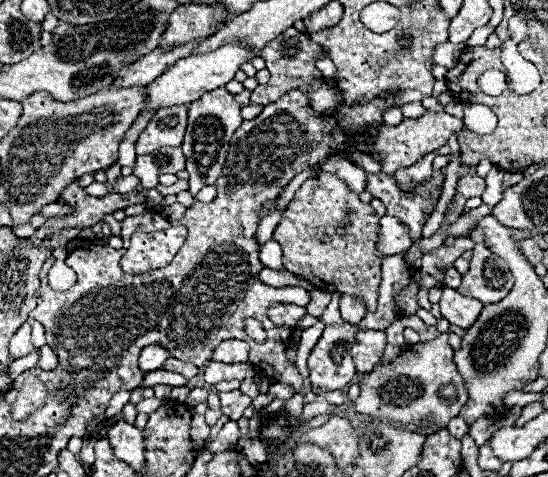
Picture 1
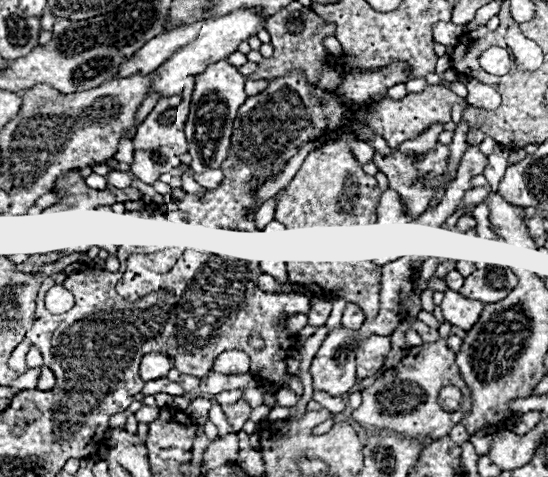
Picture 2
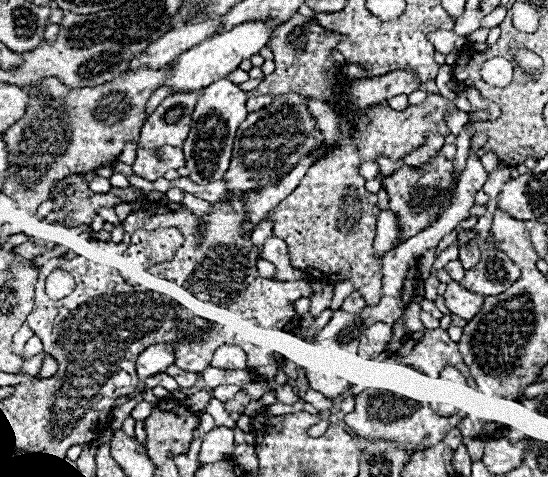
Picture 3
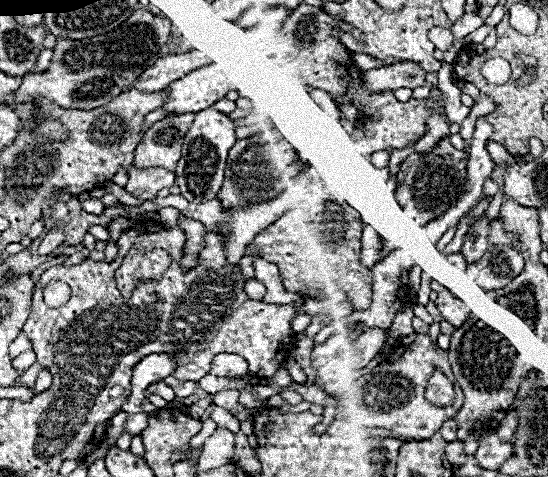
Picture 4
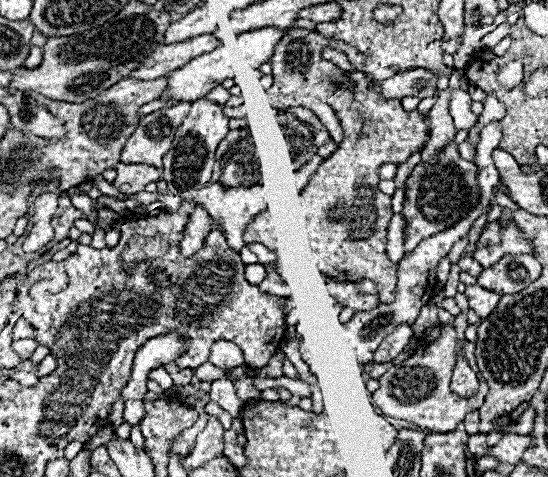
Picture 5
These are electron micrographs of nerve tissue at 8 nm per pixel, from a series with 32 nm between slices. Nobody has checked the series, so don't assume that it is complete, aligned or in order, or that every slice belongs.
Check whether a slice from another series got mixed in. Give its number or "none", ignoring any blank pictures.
none

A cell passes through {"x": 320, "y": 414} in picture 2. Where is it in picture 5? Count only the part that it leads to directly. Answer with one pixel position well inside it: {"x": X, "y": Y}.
{"x": 281, "y": 453}

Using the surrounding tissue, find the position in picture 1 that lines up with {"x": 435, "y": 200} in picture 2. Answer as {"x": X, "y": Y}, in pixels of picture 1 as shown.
{"x": 432, "y": 224}

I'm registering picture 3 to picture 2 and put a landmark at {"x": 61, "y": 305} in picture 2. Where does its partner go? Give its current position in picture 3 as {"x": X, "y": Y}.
{"x": 62, "y": 289}

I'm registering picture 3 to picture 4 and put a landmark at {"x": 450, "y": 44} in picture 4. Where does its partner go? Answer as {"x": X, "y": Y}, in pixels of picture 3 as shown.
{"x": 451, "y": 46}

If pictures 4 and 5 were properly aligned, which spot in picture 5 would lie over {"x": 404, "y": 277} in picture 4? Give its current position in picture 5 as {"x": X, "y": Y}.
{"x": 431, "y": 269}

